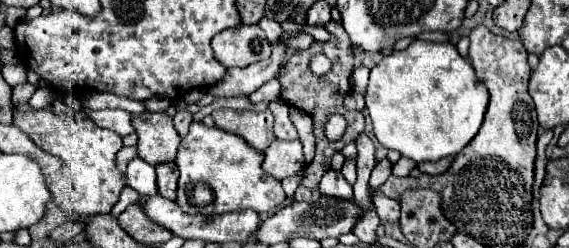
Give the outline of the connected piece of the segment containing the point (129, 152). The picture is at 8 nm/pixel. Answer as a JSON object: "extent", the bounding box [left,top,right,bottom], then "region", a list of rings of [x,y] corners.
{"extent":[116,148,136,172],"region":[[[122,148],[122,150],[118,152],[118,156],[116,156],[116,166],[118,166],[118,170],[124,172],[124,170],[126,170],[126,164],[128,164],[134,156],[136,156],[136,148]]]}

